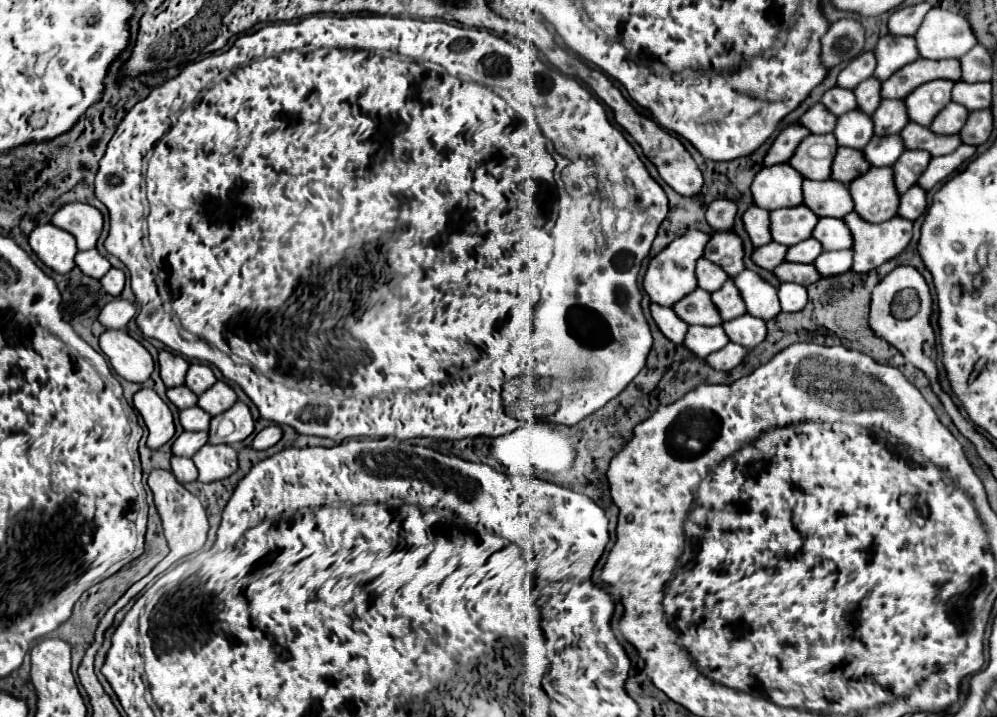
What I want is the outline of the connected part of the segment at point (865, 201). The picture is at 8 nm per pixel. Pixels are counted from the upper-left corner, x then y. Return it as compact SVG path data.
M870 167L850 183L854 211L870 223L892 219L900 207L900 193L894 183L892 167Z

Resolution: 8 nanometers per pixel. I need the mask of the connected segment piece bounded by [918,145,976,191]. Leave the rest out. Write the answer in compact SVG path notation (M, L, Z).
M960 145L954 153L950 155L942 155L942 157L932 157L928 169L920 175L920 187L924 187L926 191L930 191L936 183L944 181L946 177L950 177L962 163L966 163L972 155L976 153L974 145Z

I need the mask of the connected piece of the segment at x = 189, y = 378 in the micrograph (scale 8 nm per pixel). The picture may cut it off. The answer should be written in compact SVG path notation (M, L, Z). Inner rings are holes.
M204 363L190 365L190 369L186 373L186 387L190 387L196 395L202 395L214 383L216 383L216 377L208 365L204 365Z

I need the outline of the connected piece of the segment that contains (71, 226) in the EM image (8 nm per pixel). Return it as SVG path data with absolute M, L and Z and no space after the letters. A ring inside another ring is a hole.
M68 203L52 217L52 223L76 237L78 251L86 251L96 247L104 227L104 217L92 205Z

